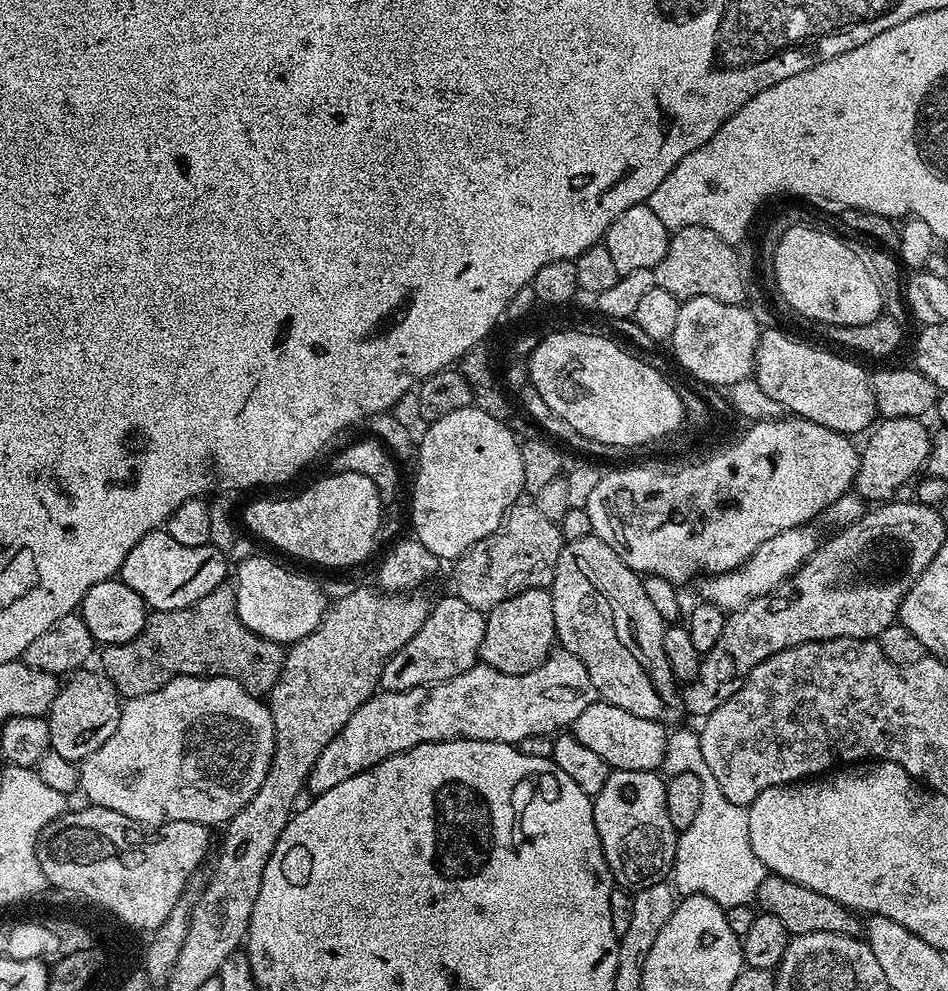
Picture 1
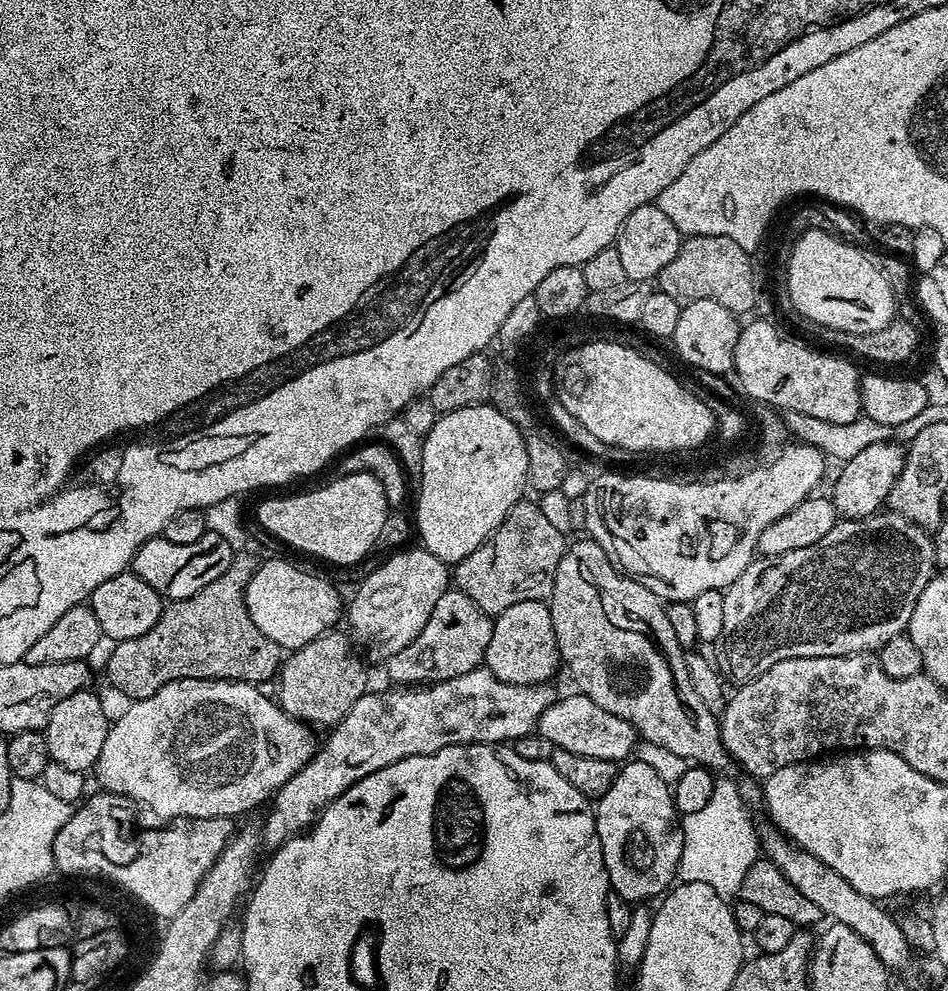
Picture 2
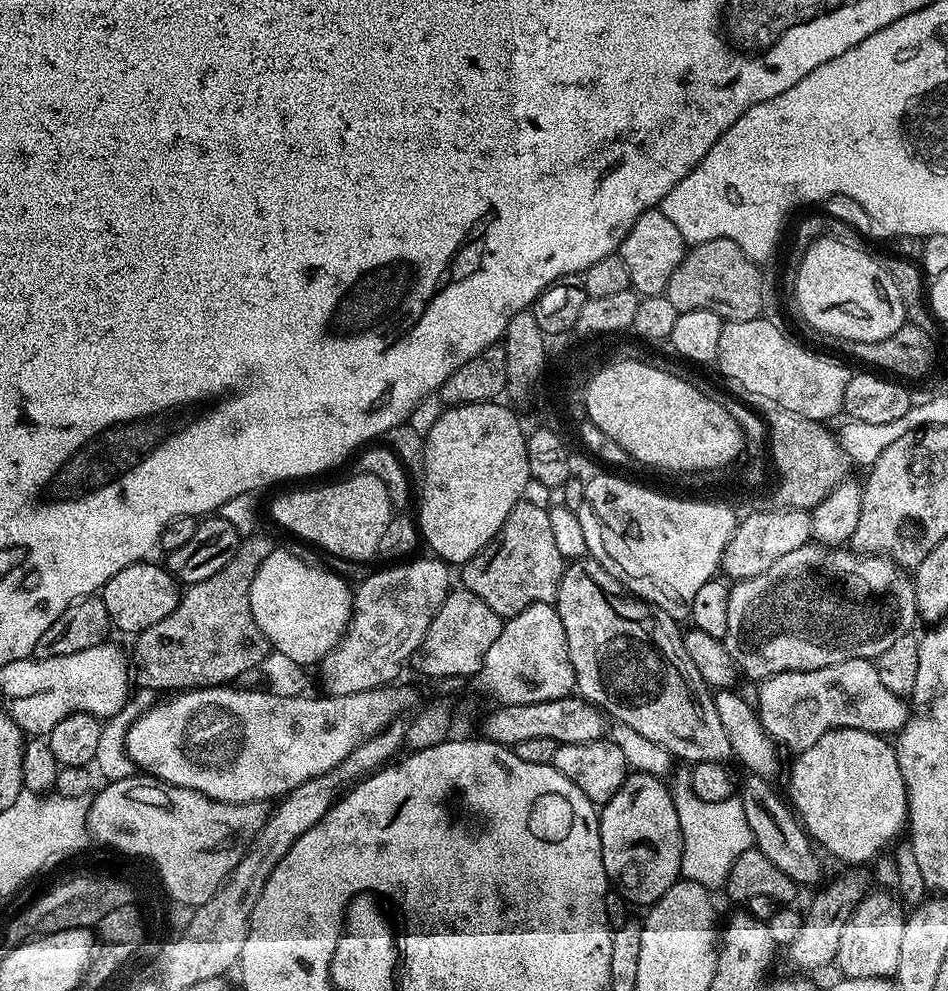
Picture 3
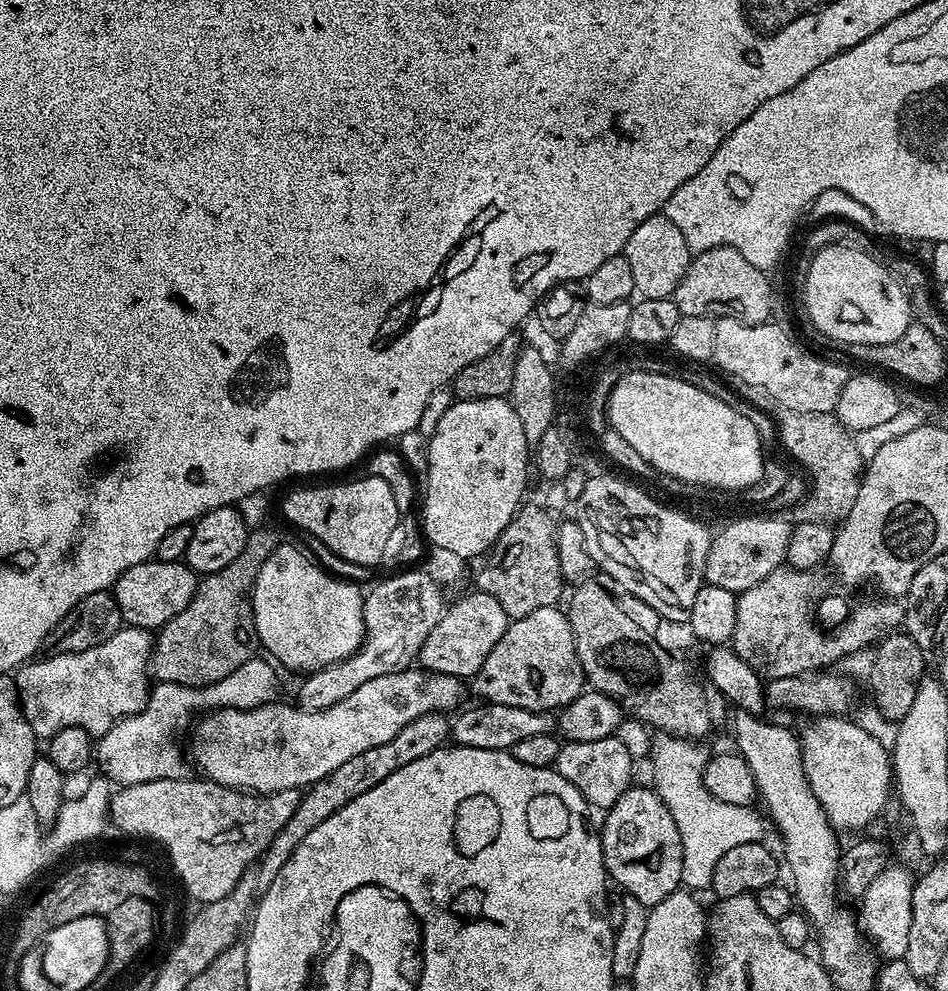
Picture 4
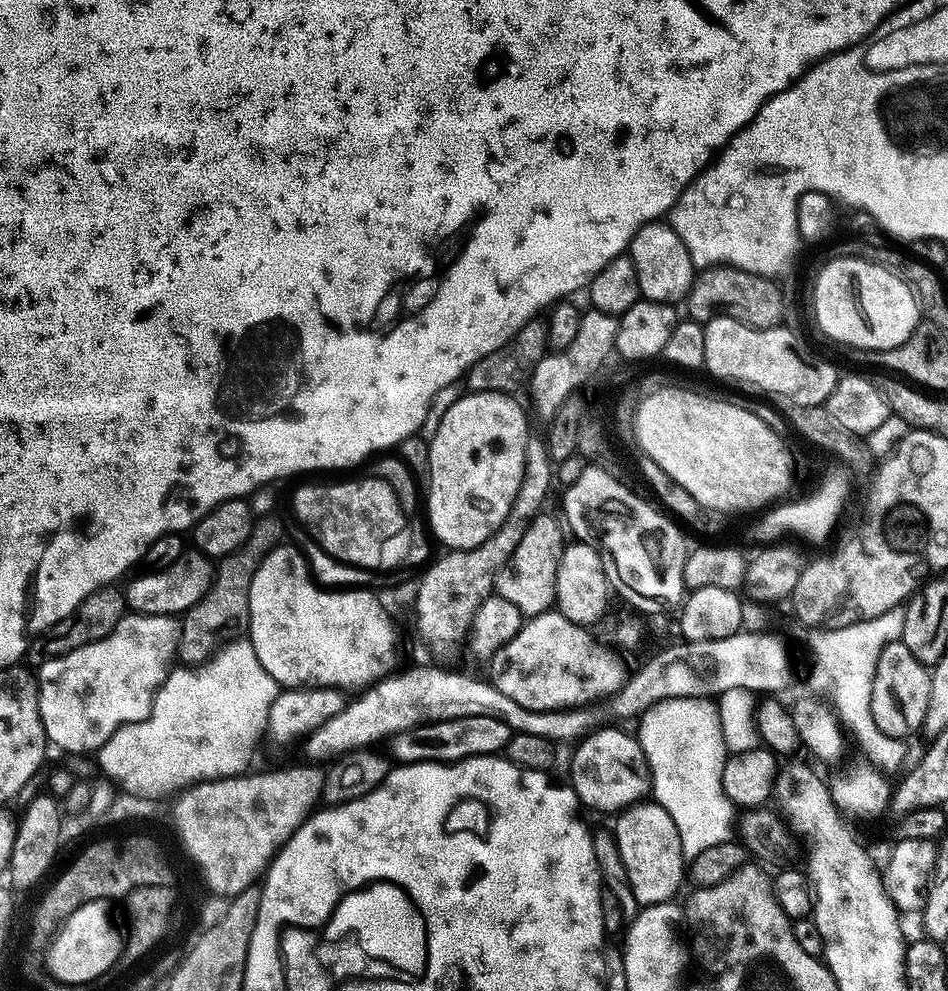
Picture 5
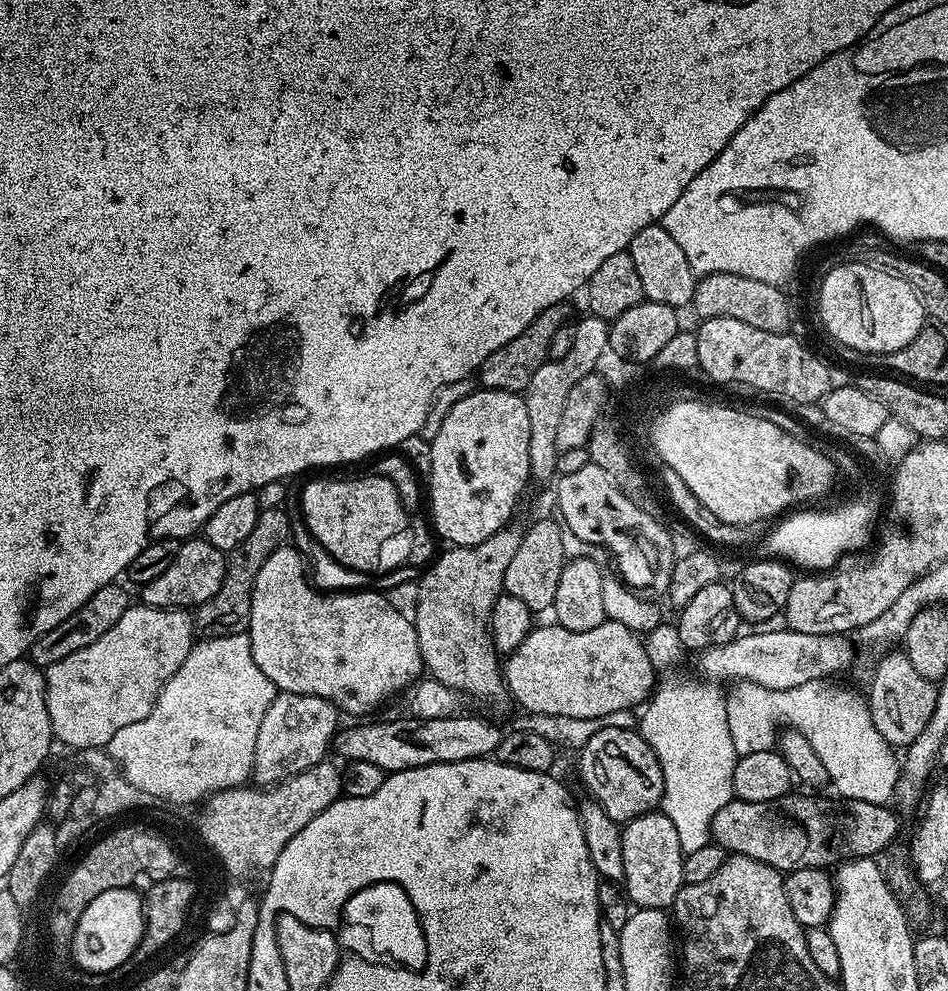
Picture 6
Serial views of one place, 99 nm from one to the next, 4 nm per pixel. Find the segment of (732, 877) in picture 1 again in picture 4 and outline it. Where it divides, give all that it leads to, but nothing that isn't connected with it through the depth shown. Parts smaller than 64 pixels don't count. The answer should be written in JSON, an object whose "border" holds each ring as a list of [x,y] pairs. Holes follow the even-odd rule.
{"border":[[[656,734],[651,737],[650,761],[652,776],[656,779],[654,791],[660,795],[662,802],[678,826],[682,838],[682,884],[685,889],[711,889],[714,878],[714,866],[734,846],[754,844],[761,839],[760,820],[752,808],[730,806],[730,802],[718,802],[704,785],[704,765],[708,762],[709,753],[703,752],[699,743],[691,739],[677,738],[667,734]]]}

